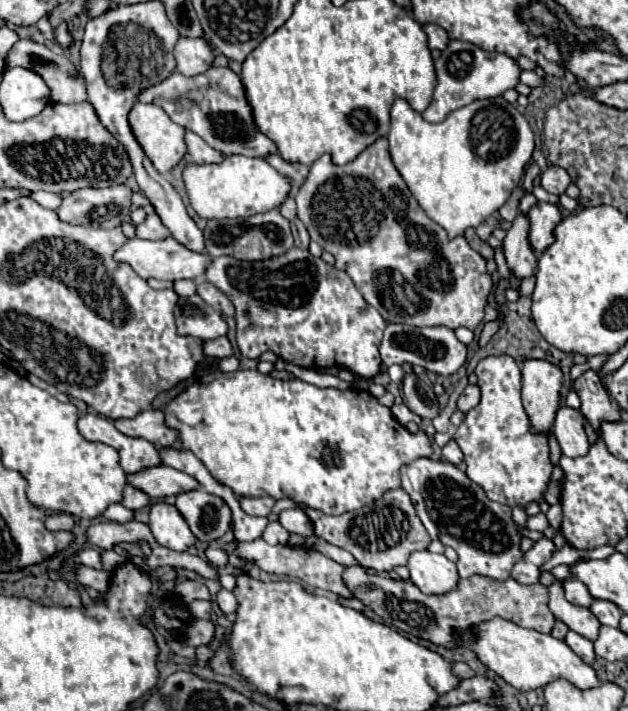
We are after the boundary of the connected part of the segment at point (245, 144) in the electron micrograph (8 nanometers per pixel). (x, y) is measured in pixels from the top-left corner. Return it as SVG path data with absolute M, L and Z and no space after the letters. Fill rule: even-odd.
M208 69L204 75L184 77L180 73L172 73L166 81L142 91L138 101L154 103L162 107L170 119L184 129L200 135L210 147L222 151L222 155L246 155L246 157L264 157L274 153L274 143L256 131L250 105L244 97L244 87L240 77L230 69Z

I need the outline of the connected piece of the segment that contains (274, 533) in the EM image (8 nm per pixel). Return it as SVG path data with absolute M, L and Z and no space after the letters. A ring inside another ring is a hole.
M268 523L268 527L262 533L262 539L270 545L278 545L278 543L286 543L290 537L290 533L280 525L280 523Z

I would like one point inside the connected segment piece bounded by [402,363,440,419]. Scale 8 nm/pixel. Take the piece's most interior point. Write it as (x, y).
(421, 401)

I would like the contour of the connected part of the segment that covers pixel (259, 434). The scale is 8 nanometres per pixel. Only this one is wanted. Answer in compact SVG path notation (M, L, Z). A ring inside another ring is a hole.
M214 371L214 373L206 373L200 379L196 379L192 385L188 385L178 397L174 397L164 409L164 421L166 427L178 431L182 449L192 451L210 471L210 475L220 481L222 485L228 485L232 491L250 491L250 497L260 497L260 495L270 495L274 499L282 499L282 497L290 497L296 503L304 503L312 509L318 509L322 513L328 515L340 515L352 509L360 509L366 503L372 503L376 499L382 497L384 491L388 489L396 489L400 487L400 467L418 459L418 457L430 457L432 449L430 449L430 439L426 433L418 431L418 433L408 433L406 427L402 427L390 413L388 407L380 405L376 401L376 397L372 397L368 391L340 391L340 389L320 389L316 385L304 383L302 379L274 379L272 375L264 375L260 371L232 371L232 373L222 373L222 371Z

